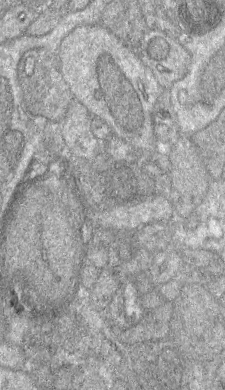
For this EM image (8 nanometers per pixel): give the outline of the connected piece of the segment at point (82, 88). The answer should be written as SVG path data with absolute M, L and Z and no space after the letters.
M101 23L81 25L74 28L62 40L59 50L60 73L69 86L74 99L83 104L92 117L103 120L113 135L130 143L142 155L150 155L160 145L154 133L153 110L158 97L164 90L152 70L140 59L137 50L125 45Z

